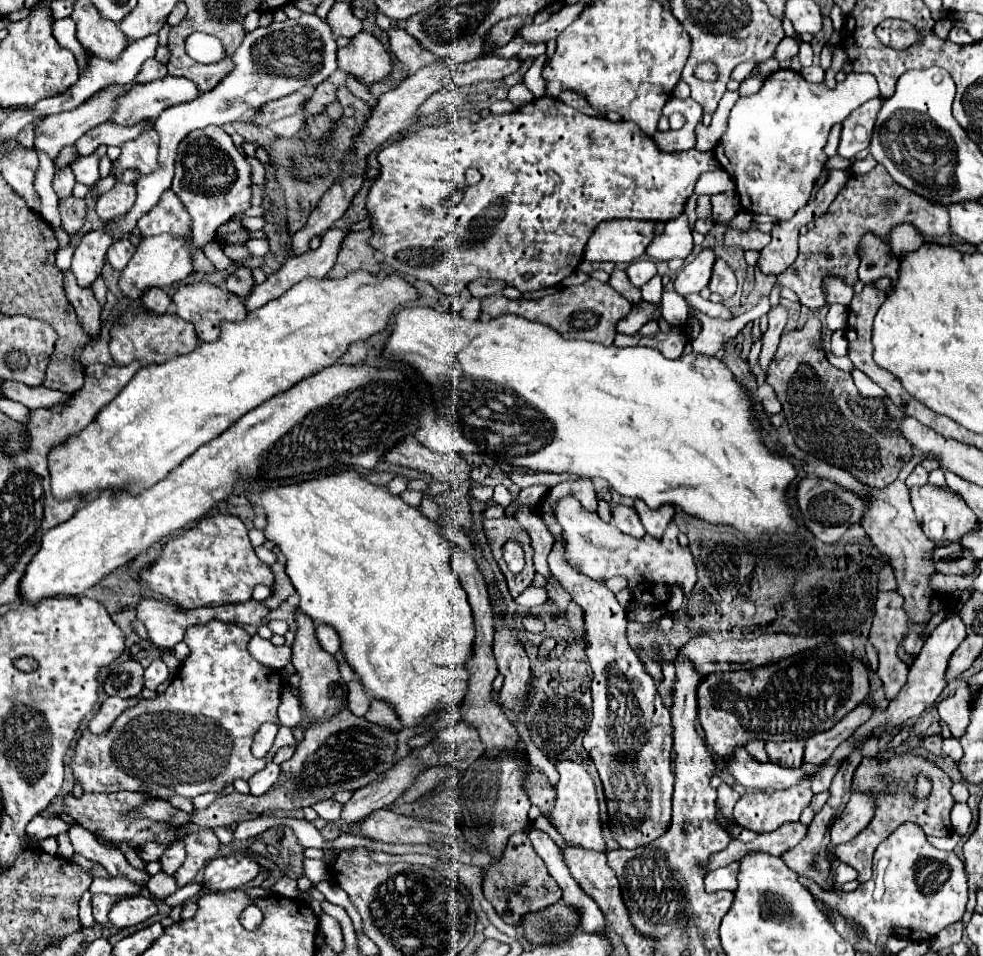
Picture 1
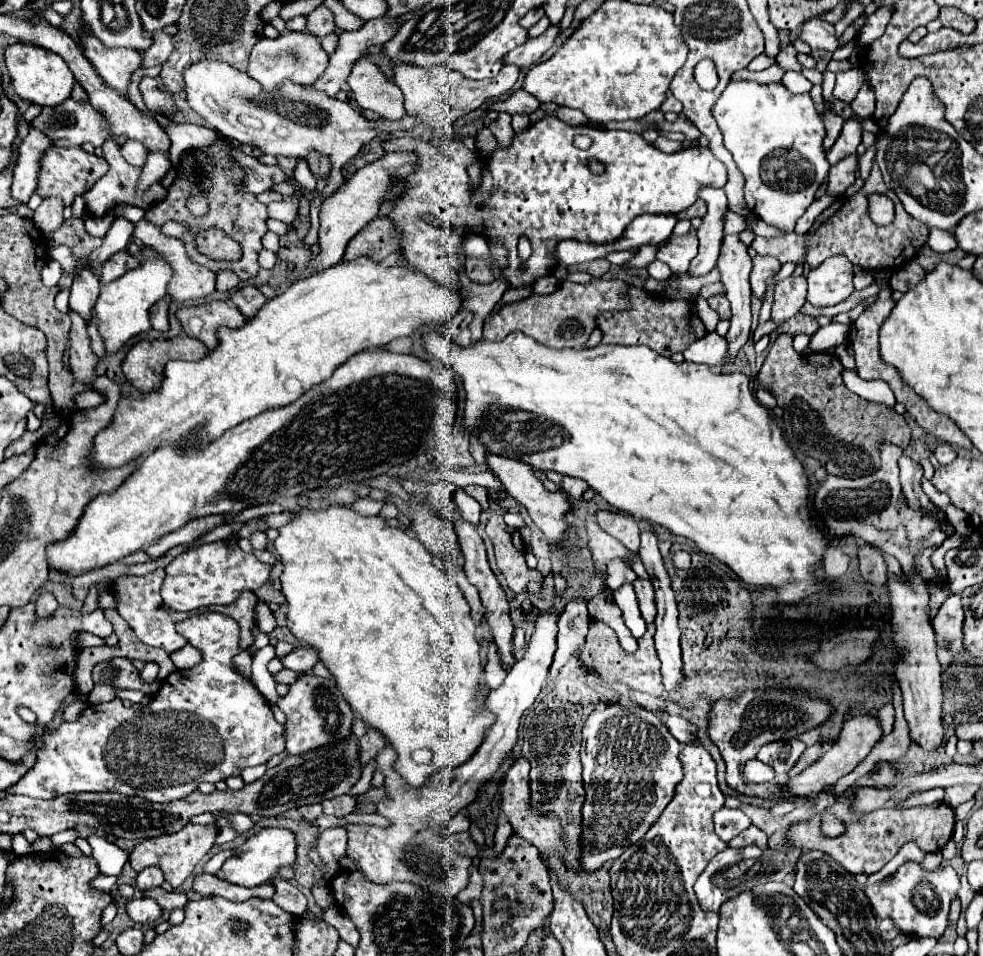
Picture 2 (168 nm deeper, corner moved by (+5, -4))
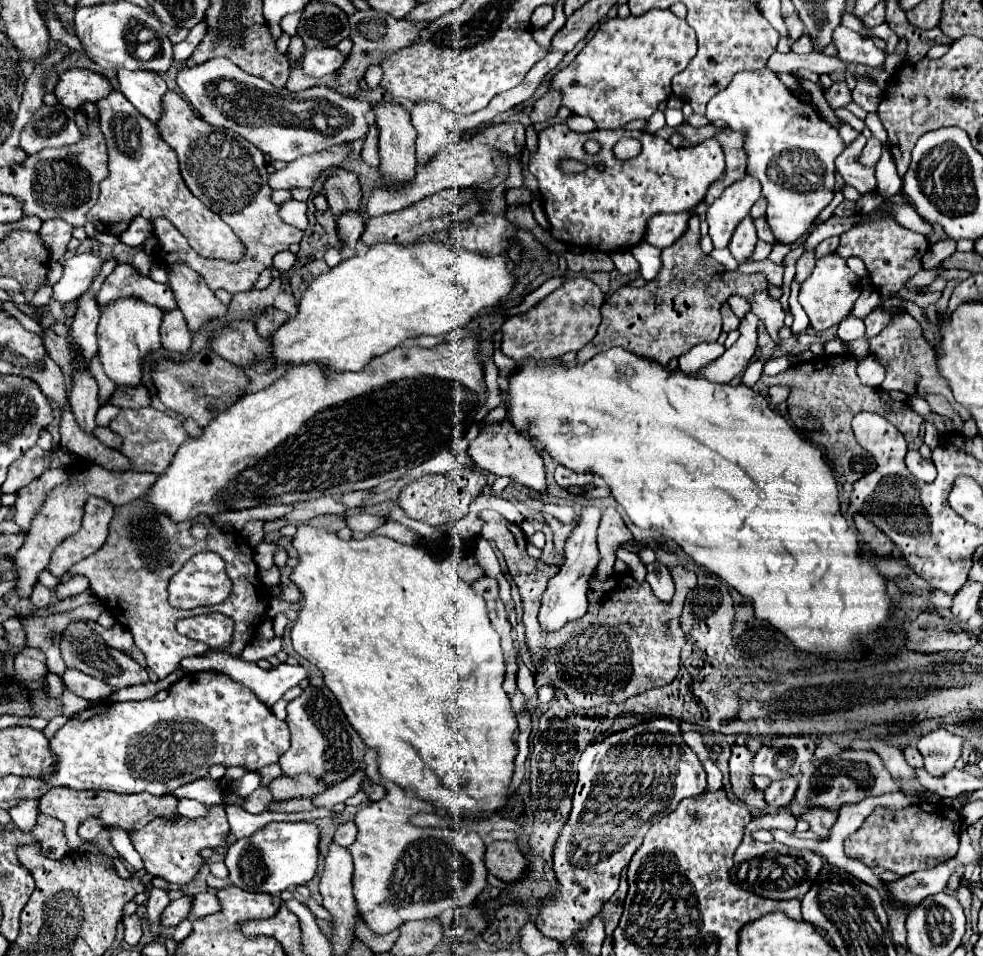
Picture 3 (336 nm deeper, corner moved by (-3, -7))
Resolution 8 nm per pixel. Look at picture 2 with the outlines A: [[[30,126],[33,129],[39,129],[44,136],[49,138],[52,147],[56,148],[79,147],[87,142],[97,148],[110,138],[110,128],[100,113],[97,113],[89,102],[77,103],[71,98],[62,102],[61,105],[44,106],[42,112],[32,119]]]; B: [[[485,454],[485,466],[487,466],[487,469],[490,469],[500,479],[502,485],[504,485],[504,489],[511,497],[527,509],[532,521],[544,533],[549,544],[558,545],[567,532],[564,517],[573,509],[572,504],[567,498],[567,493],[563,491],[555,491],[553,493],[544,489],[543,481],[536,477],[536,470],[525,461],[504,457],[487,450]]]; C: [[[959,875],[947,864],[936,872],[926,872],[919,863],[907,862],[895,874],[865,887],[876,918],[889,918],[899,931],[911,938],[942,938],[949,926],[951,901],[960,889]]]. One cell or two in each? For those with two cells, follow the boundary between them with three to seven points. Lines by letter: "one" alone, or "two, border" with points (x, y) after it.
A: one
B: one
C: one

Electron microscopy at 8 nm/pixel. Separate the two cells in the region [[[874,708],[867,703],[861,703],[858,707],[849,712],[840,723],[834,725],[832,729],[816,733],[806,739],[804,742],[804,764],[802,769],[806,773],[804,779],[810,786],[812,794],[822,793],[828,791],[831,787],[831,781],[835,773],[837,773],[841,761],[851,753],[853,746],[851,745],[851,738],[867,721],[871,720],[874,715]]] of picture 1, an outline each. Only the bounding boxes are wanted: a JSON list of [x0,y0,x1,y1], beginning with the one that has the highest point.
[[804,703,874,765],[802,741,853,794]]

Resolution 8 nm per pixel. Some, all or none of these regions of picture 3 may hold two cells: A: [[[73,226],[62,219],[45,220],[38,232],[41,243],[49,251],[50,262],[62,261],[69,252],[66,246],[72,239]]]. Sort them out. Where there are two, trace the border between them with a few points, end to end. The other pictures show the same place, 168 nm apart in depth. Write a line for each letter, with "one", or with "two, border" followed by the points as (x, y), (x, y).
A: one

